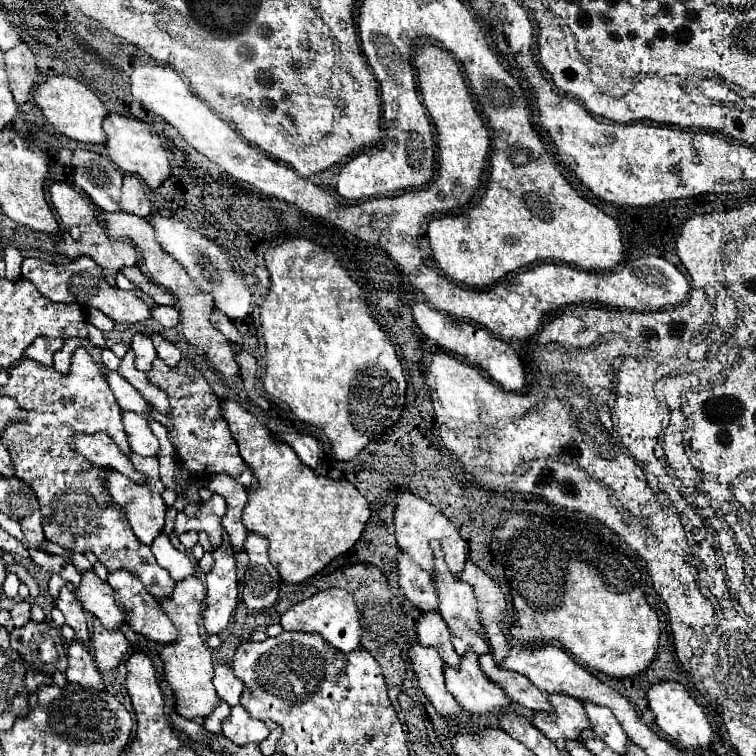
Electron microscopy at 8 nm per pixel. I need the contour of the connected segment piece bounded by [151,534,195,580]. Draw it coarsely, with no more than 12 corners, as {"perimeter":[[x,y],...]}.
{"perimeter":[[167,534],[151,544],[157,564],[175,580],[195,574],[195,564],[175,550]]}

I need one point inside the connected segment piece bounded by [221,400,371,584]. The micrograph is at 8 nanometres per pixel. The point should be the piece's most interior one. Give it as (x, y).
(308, 519)

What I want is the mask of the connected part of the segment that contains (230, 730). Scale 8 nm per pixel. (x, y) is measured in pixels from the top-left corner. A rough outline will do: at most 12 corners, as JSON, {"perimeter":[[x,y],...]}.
{"perimeter":[[233,706],[223,736],[237,746],[269,736],[265,722]]}

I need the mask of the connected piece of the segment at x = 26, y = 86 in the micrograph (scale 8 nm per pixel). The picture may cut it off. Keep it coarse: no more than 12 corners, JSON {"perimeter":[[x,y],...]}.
{"perimeter":[[27,44],[7,52],[9,88],[23,112],[33,110],[39,74]]}

